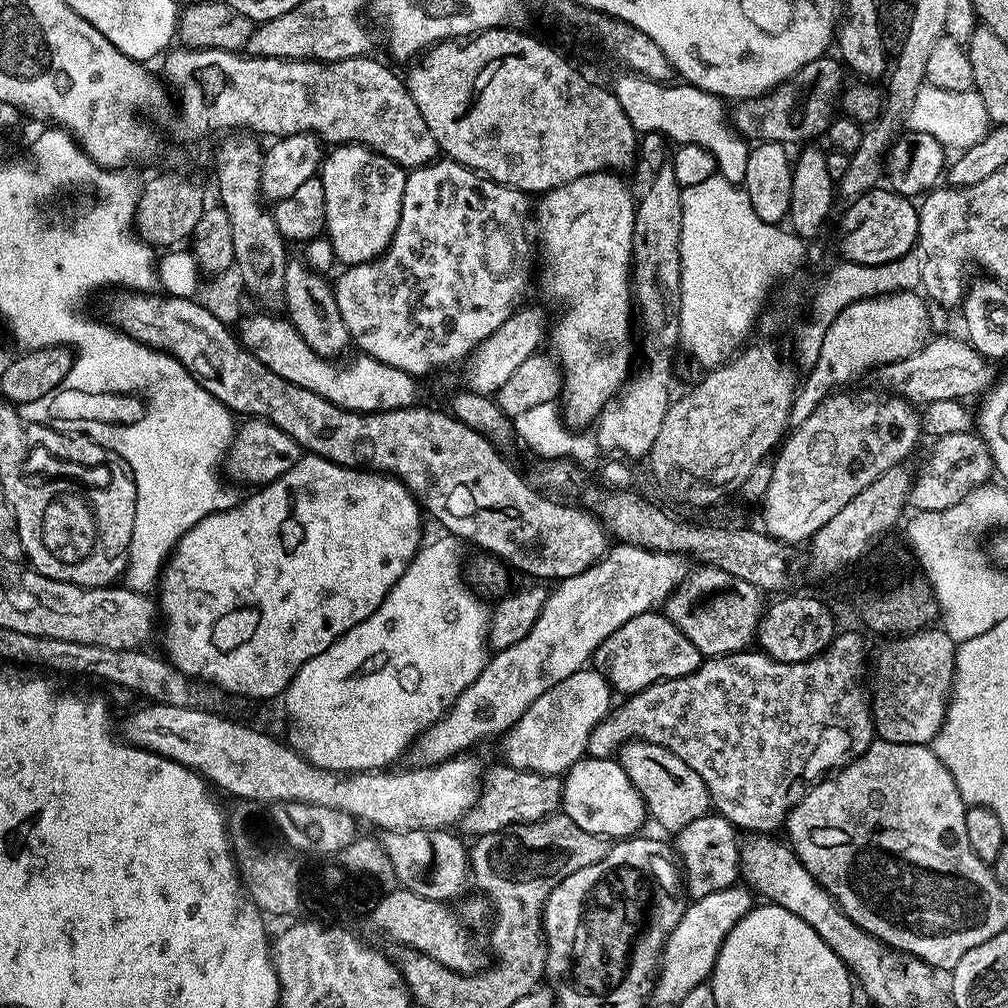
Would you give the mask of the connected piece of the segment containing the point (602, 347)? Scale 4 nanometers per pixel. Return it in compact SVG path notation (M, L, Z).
M615 171L595 172L574 182L543 193L534 204L534 232L540 235L538 256L544 259L540 284L548 296L568 304L556 325L551 325L550 340L555 363L562 373L562 418L570 426L589 424L599 417L630 375L634 356L634 305L630 287L632 270L632 239L636 205L634 192L628 189L623 175Z

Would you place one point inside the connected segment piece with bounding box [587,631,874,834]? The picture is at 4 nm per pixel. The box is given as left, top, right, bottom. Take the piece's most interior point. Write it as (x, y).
(750, 727)

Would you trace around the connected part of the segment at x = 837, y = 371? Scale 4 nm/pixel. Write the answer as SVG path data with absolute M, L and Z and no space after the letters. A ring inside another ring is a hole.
M905 291L899 293L888 293L873 298L864 298L854 301L845 306L831 322L826 325L825 335L823 336L820 352L816 362L809 367L809 374L805 380L803 377L801 386L793 393L792 406L788 415L788 425L791 429L797 428L810 418L817 406L836 388L860 372L869 368L874 370L894 361L904 360L919 352L931 337L930 320L928 318L927 301L917 291Z

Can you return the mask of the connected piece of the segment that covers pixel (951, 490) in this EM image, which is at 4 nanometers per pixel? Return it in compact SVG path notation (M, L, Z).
M975 431L952 433L931 441L928 461L914 472L912 488L908 491L908 504L916 512L937 512L956 506L976 488L989 483L994 476L992 455L986 442Z

